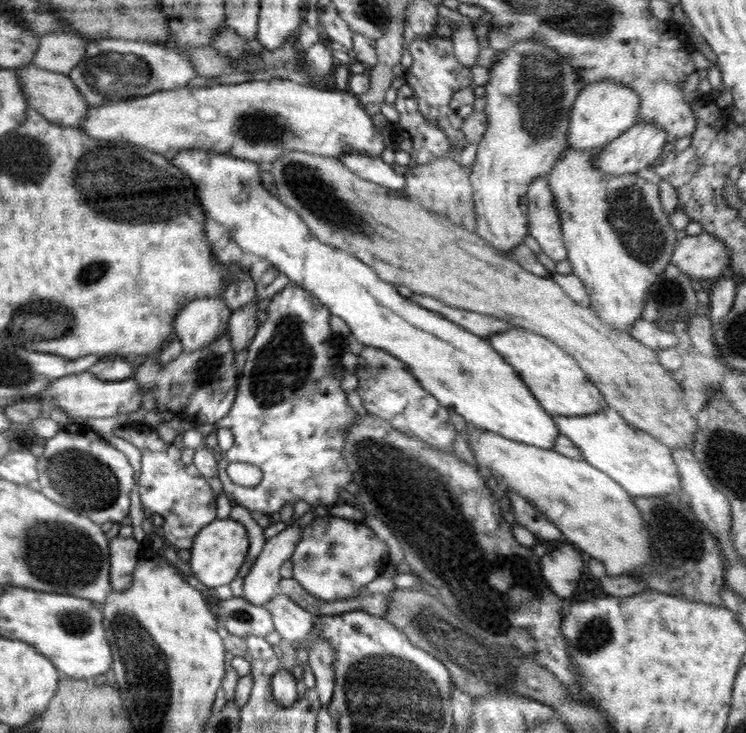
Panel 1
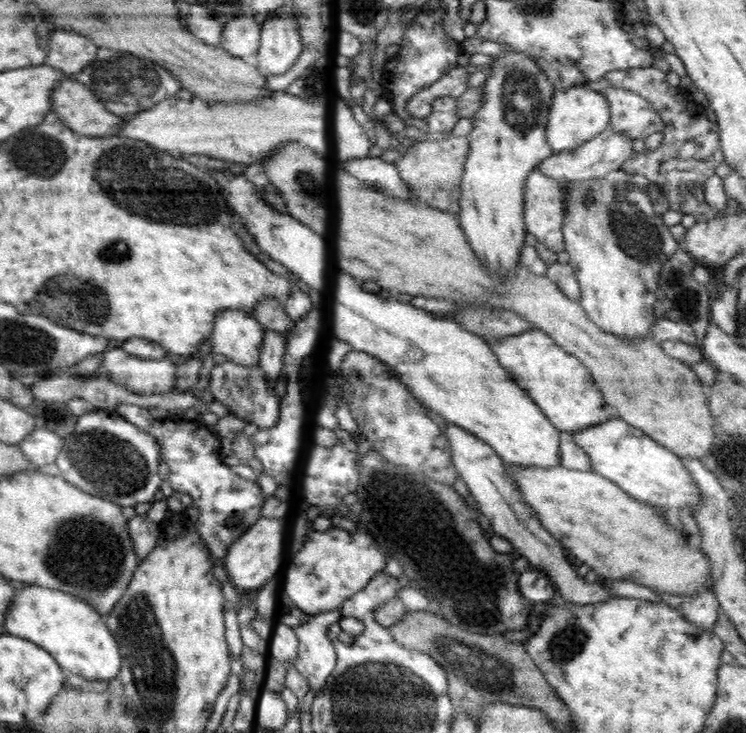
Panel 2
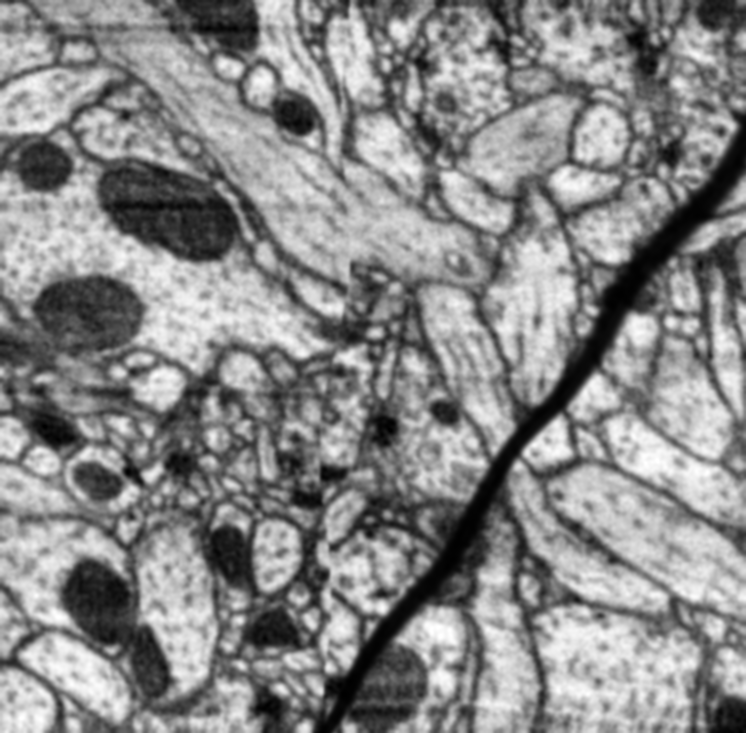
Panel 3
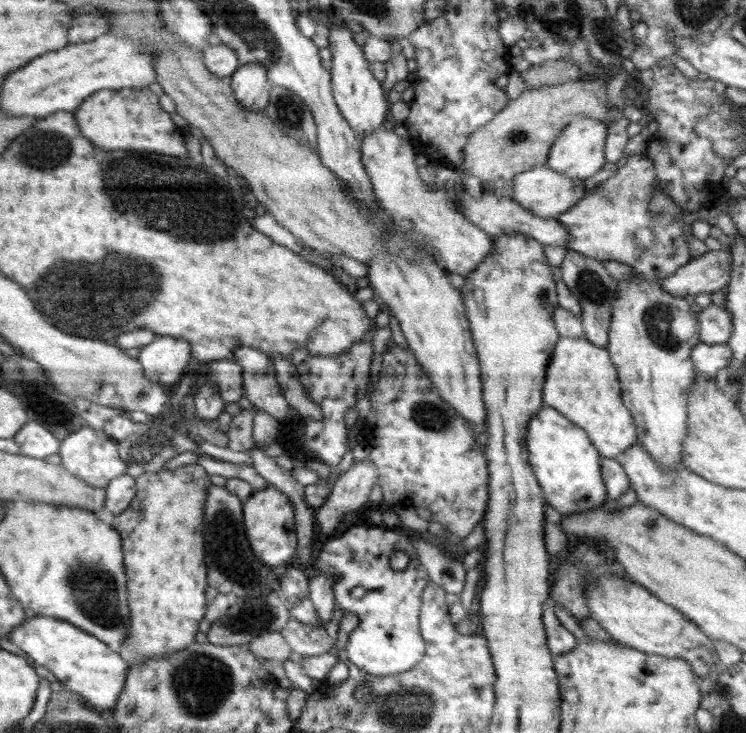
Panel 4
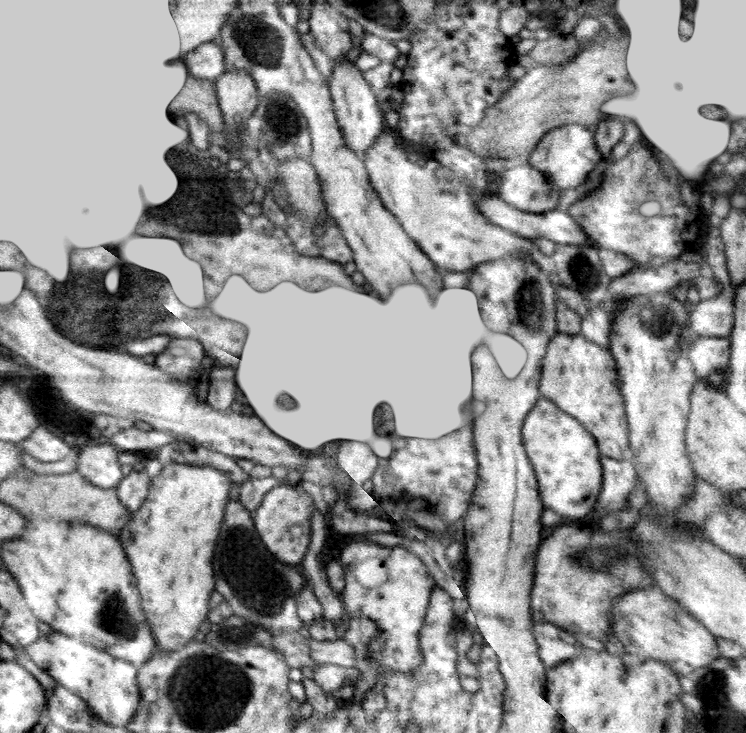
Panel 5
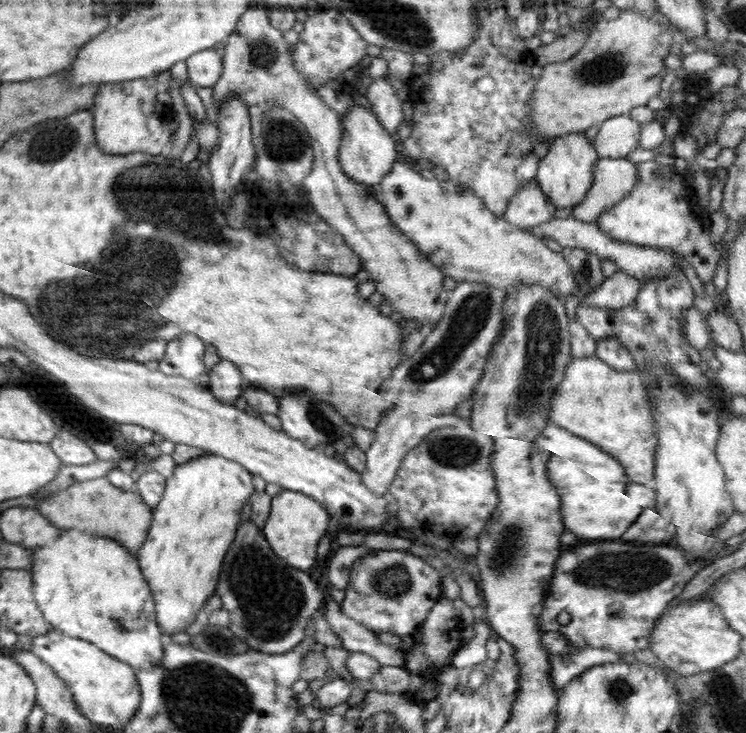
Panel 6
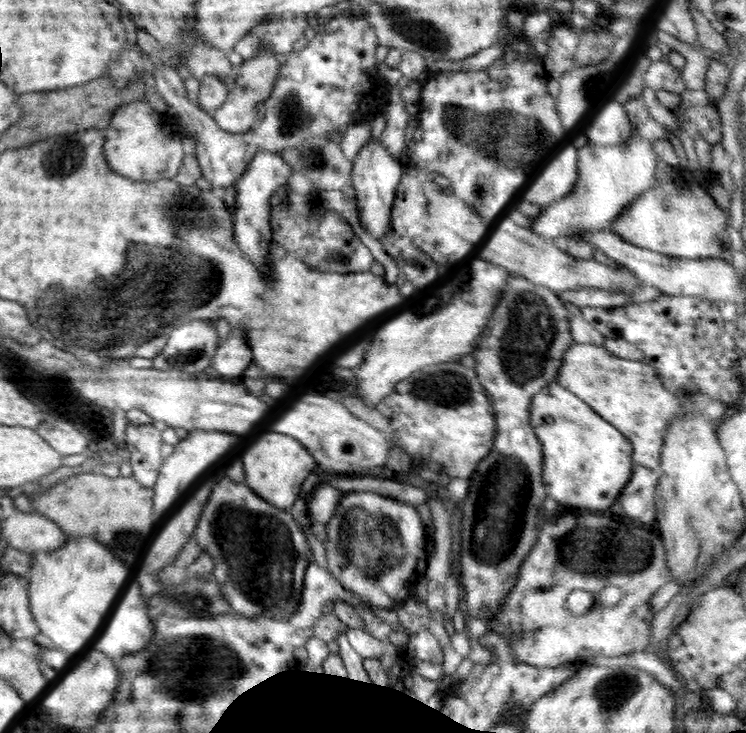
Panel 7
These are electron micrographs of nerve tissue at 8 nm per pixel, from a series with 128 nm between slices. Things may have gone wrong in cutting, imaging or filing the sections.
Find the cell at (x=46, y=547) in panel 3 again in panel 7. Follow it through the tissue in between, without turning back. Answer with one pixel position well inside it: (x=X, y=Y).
(x=93, y=608)

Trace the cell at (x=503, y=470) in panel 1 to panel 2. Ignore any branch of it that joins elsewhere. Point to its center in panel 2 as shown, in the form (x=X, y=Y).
(x=622, y=539)

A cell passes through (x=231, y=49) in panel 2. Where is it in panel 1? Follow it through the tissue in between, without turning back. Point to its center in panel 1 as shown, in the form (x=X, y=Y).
(x=243, y=1)

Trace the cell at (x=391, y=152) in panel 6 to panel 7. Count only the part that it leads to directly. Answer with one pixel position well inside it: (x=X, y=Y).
(x=375, y=179)

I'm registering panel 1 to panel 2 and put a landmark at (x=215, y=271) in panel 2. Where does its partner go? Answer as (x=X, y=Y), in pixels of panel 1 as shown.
(x=198, y=271)

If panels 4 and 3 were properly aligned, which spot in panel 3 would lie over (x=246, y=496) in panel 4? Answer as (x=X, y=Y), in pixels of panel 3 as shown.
(x=257, y=517)

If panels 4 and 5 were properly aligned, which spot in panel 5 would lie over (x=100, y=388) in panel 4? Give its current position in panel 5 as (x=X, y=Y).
(x=108, y=396)

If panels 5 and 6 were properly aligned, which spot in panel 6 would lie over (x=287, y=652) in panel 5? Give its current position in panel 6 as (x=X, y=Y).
(x=291, y=666)

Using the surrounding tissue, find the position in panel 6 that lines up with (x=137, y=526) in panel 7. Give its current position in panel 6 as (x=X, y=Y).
(x=140, y=535)

